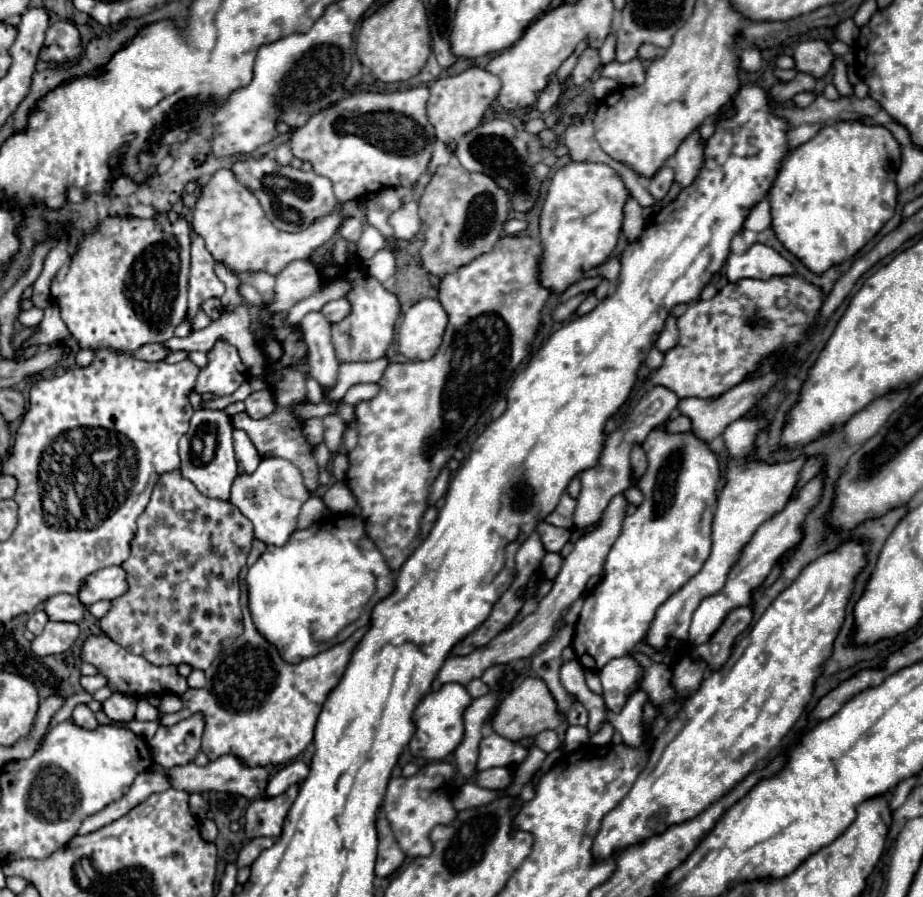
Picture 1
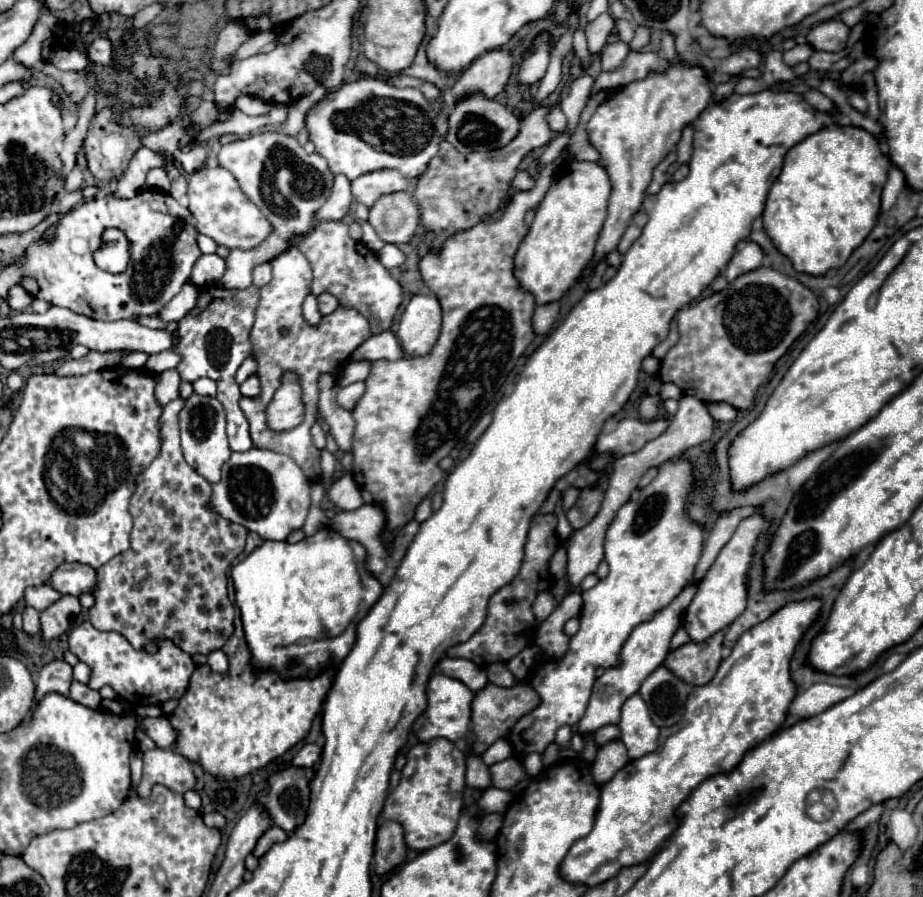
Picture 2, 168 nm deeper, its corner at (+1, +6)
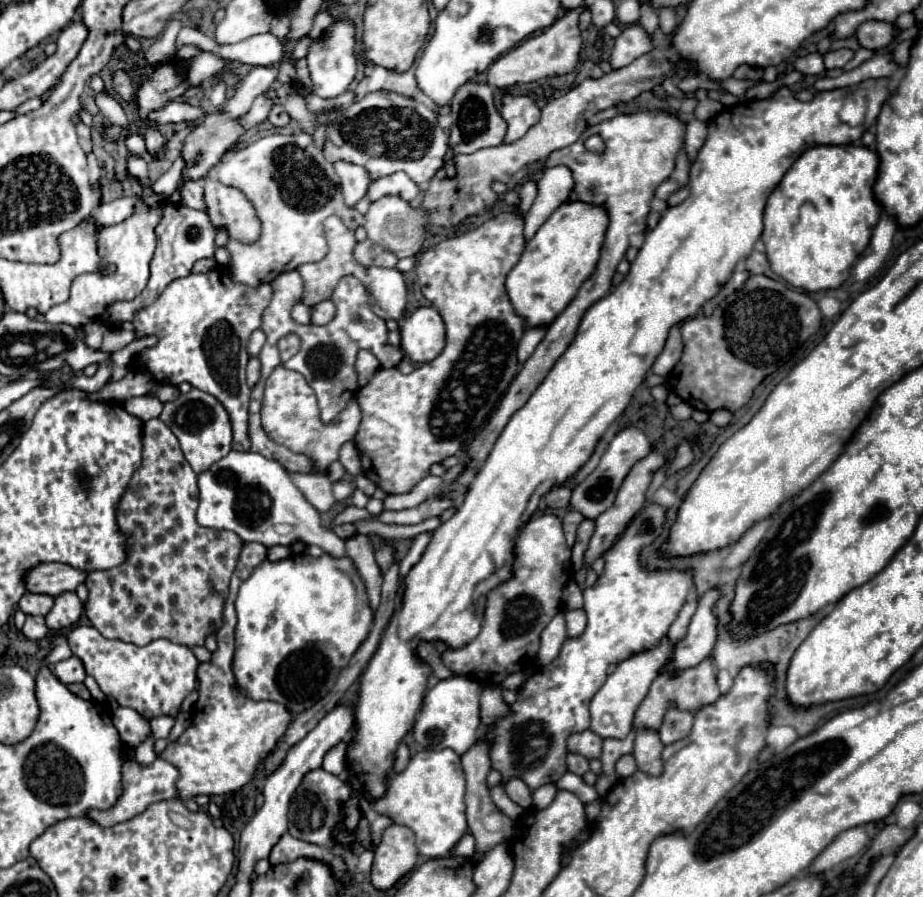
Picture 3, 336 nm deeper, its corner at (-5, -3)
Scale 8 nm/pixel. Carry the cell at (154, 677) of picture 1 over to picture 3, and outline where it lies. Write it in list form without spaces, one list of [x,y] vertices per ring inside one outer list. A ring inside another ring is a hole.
[[[75,625],[67,631],[67,641],[83,663],[87,675],[91,675],[101,691],[113,697],[121,707],[135,709],[141,717],[153,719],[159,715],[175,717],[181,709],[183,699],[197,687],[197,657],[185,645],[175,645],[167,639],[151,641],[149,645],[133,645],[119,639],[105,639],[91,625]]]

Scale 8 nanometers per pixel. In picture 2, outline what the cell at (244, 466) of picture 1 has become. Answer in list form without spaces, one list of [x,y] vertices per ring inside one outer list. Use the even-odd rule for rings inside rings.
[[[207,286],[199,290],[197,306],[179,322],[181,328],[179,344],[173,346],[181,354],[181,362],[177,366],[181,378],[185,382],[195,382],[203,376],[217,382],[217,400],[223,404],[227,414],[227,436],[233,452],[247,452],[253,448],[249,424],[239,408],[239,386],[235,382],[235,372],[241,362],[251,356],[251,340],[249,330],[255,320],[255,308],[259,302],[259,288],[249,286],[245,290],[227,290],[223,286]]]

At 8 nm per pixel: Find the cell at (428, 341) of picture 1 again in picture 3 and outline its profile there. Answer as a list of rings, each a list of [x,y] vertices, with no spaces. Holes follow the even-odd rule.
[[[419,307],[401,323],[401,349],[417,365],[433,361],[445,347],[445,325],[433,307]]]

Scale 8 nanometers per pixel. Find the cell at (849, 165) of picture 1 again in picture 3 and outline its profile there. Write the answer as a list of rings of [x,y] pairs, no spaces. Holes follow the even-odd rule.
[[[819,145],[807,149],[791,165],[791,169],[785,173],[781,183],[769,195],[765,205],[765,215],[763,215],[765,229],[761,233],[761,239],[765,243],[765,249],[769,241],[771,271],[783,277],[789,285],[809,293],[837,289],[849,277],[855,259],[869,245],[871,233],[881,217],[881,207],[873,197],[877,169],[879,169],[879,157],[867,147]]]

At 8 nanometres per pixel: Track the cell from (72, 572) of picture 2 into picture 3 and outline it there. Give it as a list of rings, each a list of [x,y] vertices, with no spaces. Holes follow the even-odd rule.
[[[45,563],[35,565],[25,575],[25,589],[31,593],[45,593],[57,597],[65,591],[75,591],[79,583],[83,583],[87,573],[73,569],[65,563]]]

